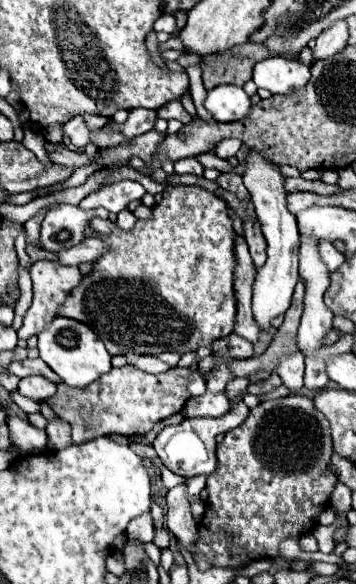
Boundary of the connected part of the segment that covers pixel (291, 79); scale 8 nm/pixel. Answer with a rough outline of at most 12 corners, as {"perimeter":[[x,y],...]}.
{"perimeter":[[281,56],[255,66],[253,82],[289,94],[309,82],[309,66]]}

